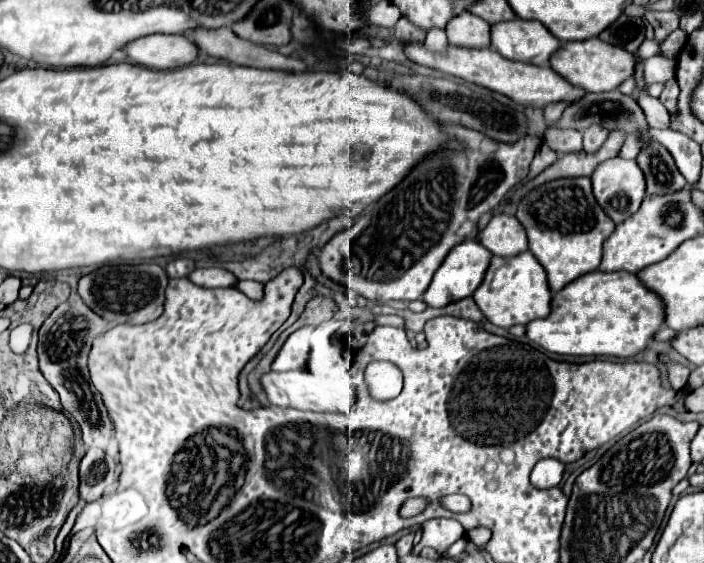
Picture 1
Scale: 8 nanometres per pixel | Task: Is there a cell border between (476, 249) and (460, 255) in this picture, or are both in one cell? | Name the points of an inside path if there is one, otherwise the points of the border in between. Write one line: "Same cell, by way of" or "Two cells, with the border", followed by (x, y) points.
Same cell, by way of (462, 253)

